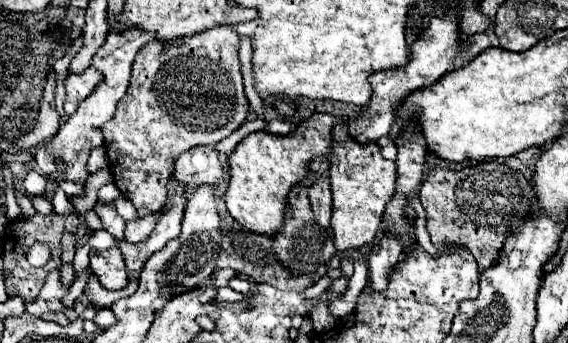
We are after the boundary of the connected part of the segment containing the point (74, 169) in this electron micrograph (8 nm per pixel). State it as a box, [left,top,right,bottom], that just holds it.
[34,28,156,184]

